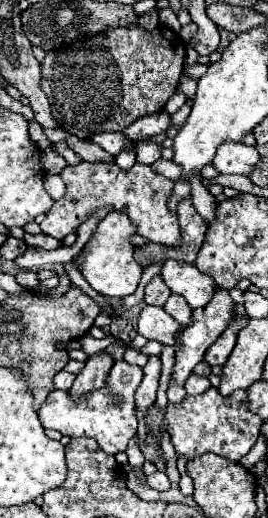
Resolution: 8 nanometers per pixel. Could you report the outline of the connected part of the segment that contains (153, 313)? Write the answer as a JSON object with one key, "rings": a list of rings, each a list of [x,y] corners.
{"rings":[[[146,306],[138,318],[138,334],[148,340],[158,340],[162,344],[174,344],[174,338],[182,326],[170,318],[160,306]]]}

